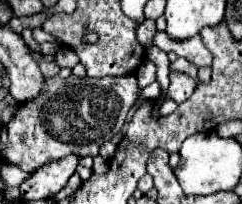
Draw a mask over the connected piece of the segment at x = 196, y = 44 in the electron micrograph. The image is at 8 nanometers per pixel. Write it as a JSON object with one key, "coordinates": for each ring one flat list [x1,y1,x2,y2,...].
{"coordinates":[[159,31,153,37,153,45,161,51,175,51,179,57,191,61,197,67,211,65,211,53,203,45,201,37,193,37,191,41,167,41,167,33]]}

